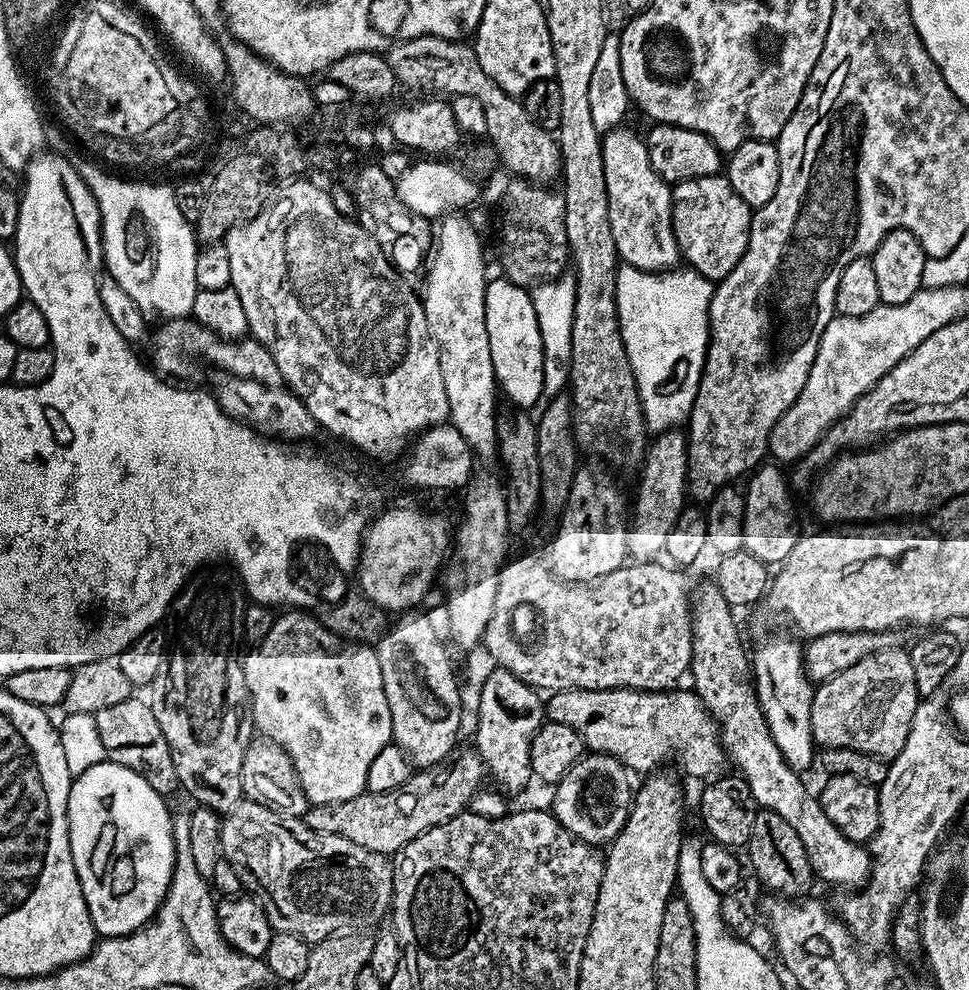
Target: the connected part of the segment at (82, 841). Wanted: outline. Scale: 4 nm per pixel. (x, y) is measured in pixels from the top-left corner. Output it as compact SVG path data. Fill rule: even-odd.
M105 762L98 766L90 766L90 770L86 770L86 774L75 777L72 781L72 789L68 795L68 837L70 838L70 854L74 862L74 870L78 874L78 882L82 886L82 894L86 900L88 913L94 922L97 933L101 937L110 936L128 936L131 932L136 932L144 927L156 911L160 909L160 904L164 900L165 894L168 893L168 887L172 881L172 871L174 870L174 862L176 861L176 837L174 835L174 818L168 814L169 801L165 797L158 794L158 790L154 790L154 786L150 786L150 782L146 782L146 778L142 778L134 770L130 770L126 766L118 766L111 762Z

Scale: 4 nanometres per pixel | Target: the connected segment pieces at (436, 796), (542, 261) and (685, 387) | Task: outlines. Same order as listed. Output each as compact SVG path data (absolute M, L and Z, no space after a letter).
M457 746L442 762L409 776L408 781L402 786L398 786L395 792L369 792L365 790L354 798L346 798L346 802L314 804L304 813L302 819L305 826L315 832L338 834L342 838L354 842L354 846L362 846L371 852L395 854L426 830L439 824L445 824L450 818L459 816L461 812L465 811L471 805L468 803L471 802L472 795L479 790L483 780L486 780L486 769L483 760L476 753L475 747Z
M509 179L500 200L500 268L503 279L521 286L535 286L557 279L570 264L566 238L566 206L559 191L533 184L530 180Z
M627 266L616 270L616 316L620 320L626 354L636 373L638 394L644 403L644 422L652 434L667 432L687 421L708 353L708 304L712 301L713 281L691 270L680 271L665 270L657 274Z

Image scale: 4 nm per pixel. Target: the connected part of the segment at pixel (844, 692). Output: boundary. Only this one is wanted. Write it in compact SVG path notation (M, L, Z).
M887 648L881 652L876 653L875 656L867 656L858 662L854 662L854 666L850 666L850 670L842 670L834 678L823 681L813 691L812 700L812 726L813 738L815 743L821 749L825 748L853 748L859 752L870 752L881 758L891 758L902 750L902 746L906 746L906 738L912 729L912 719L916 713L916 707L920 704L922 697L918 689L916 689L916 682L914 680L914 662L911 655L904 648Z

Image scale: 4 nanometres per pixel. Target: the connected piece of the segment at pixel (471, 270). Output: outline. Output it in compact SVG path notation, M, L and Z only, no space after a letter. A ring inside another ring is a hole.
M448 214L439 221L438 227L434 232L434 251L431 253L430 259L426 264L426 272L428 268L428 281L424 284L424 292L422 291L422 303L424 305L424 313L426 314L426 322L430 326L430 334L434 338L434 342L438 346L438 354L440 355L440 365L442 366L442 382L446 382L446 402L448 403L448 420L452 427L458 430L458 434L462 434L464 441L468 443L469 448L477 457L488 456L497 451L496 447L496 422L498 419L498 411L496 412L496 396L498 400L498 385L496 383L496 375L494 374L494 366L490 358L490 338L486 334L486 306L484 305L484 290L486 287L486 275L484 276L484 252L480 249L480 244L475 240L473 229L470 227L467 219L459 220L456 214Z

